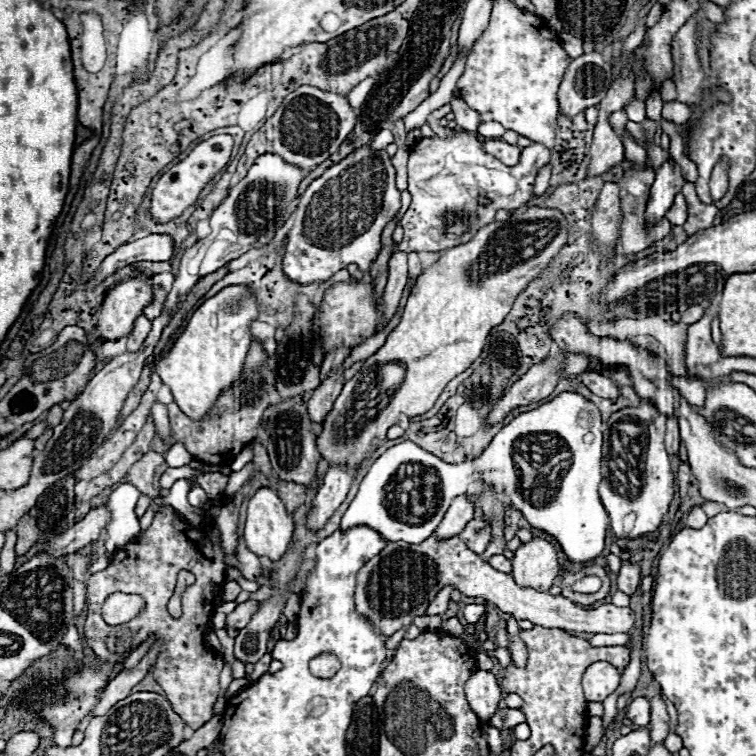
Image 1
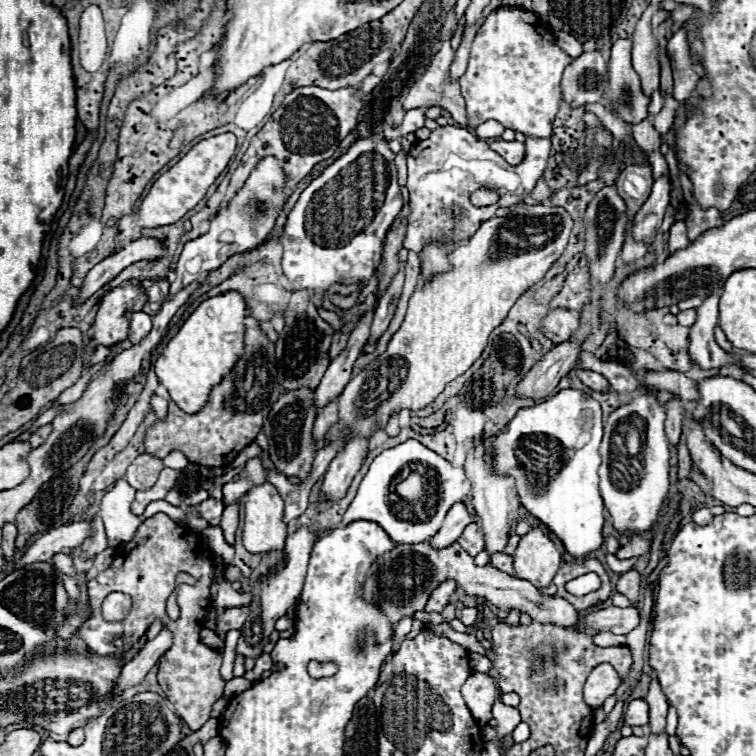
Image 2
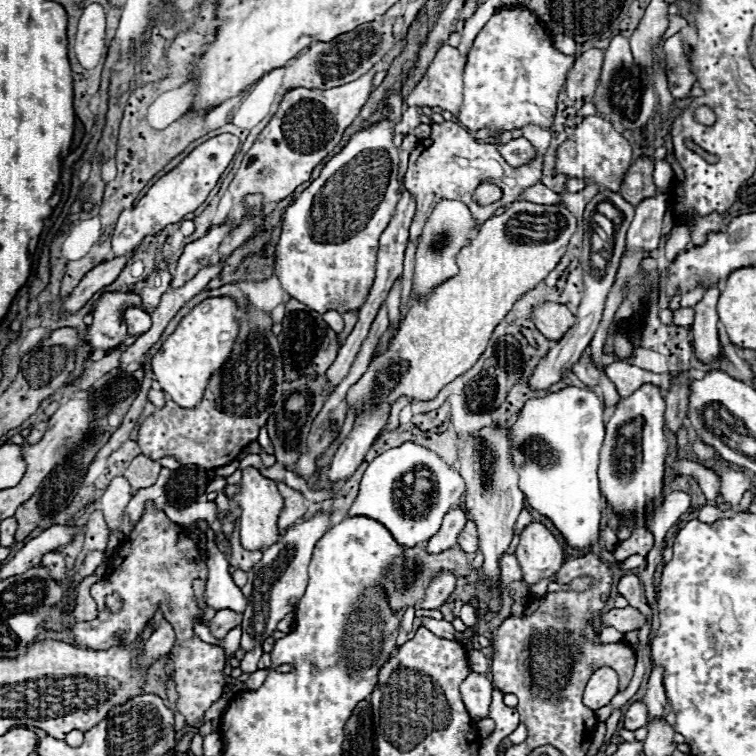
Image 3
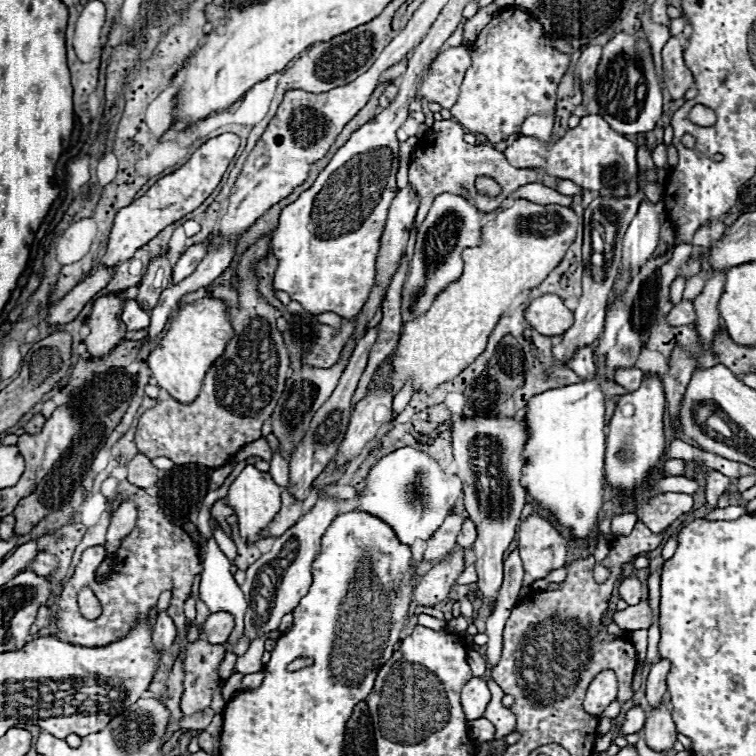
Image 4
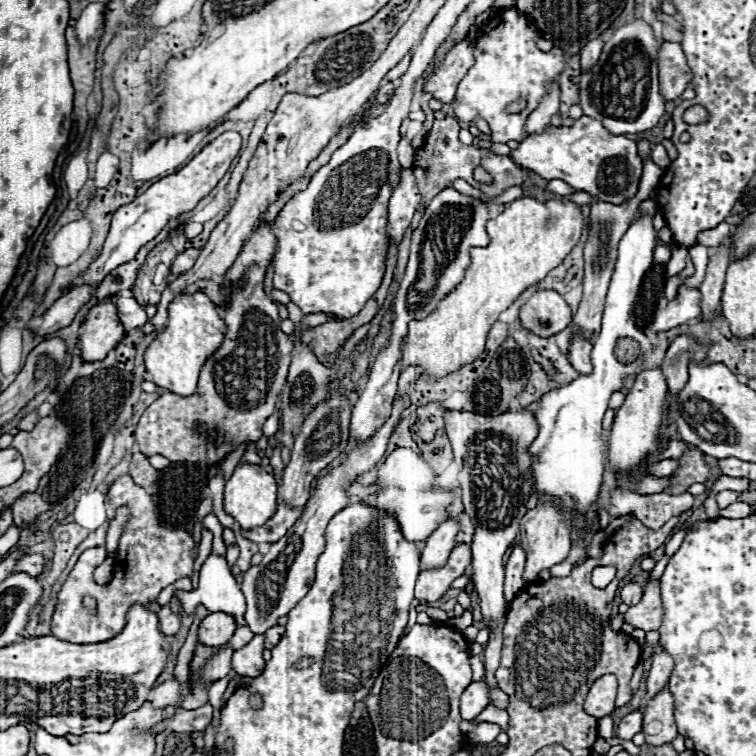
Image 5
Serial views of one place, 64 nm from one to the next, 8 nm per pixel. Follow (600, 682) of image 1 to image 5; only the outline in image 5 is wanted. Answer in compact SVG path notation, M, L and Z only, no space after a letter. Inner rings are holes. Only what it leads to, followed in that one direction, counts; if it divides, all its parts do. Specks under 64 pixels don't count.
M604 674L590 688L590 692L586 696L586 702L584 702L584 710L586 710L586 714L600 720L600 718L612 714L614 698L616 698L616 676Z

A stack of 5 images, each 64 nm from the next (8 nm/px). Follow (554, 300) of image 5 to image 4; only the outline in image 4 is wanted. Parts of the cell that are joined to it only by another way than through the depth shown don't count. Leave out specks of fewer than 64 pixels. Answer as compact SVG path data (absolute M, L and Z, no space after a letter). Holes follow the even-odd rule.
M542 294L534 298L526 308L526 322L530 328L544 336L560 336L572 324L572 312L562 304L556 294Z

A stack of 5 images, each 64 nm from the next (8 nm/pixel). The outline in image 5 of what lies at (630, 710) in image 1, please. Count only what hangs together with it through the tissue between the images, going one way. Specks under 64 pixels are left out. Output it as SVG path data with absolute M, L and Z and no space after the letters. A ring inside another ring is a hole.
M634 710L628 716L624 716L616 728L616 736L620 740L632 740L634 734L638 734L642 730L642 712Z

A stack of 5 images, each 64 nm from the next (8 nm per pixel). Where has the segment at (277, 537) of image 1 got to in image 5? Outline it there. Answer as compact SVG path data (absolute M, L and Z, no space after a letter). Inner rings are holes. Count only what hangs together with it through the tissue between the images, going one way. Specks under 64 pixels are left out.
M236 464L232 476L224 484L224 510L244 528L256 528L266 524L276 512L276 480L260 464Z

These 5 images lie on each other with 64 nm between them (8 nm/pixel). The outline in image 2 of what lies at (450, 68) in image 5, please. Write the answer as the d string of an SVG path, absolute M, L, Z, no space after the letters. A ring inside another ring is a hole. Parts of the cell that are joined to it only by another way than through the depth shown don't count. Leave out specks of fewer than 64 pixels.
M444 42L440 52L434 56L432 64L428 66L426 74L410 88L408 96L404 98L404 110L410 110L410 108L422 108L422 106L440 106L444 108L446 112L452 114L452 118L458 122L458 124L468 124L468 118L466 118L466 104L464 104L464 98L462 98L462 92L460 92L460 84L458 80L448 80L450 78L450 66L454 62L454 56L456 52L450 48L450 42Z

